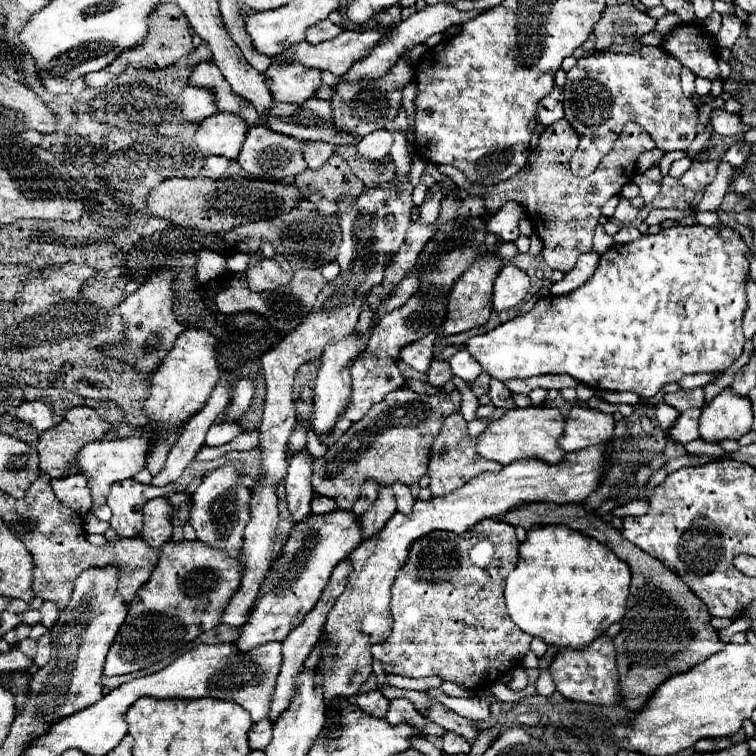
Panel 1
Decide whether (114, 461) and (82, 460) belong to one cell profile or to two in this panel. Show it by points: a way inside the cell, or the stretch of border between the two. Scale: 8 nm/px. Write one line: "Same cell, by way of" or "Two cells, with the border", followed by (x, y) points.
Same cell, by way of (98, 458)

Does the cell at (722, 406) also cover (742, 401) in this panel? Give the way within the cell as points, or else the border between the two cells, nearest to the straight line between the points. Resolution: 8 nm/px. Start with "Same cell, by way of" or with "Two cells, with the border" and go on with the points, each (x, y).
Same cell, by way of (732, 405)

